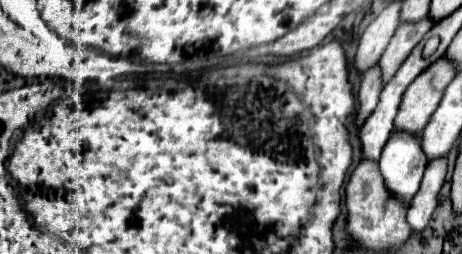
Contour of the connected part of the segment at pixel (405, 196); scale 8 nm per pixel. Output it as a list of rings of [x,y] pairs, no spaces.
[[[393,132],[389,144],[385,144],[385,152],[381,152],[379,166],[389,192],[403,202],[411,202],[427,166],[421,152],[421,136],[413,138]]]

